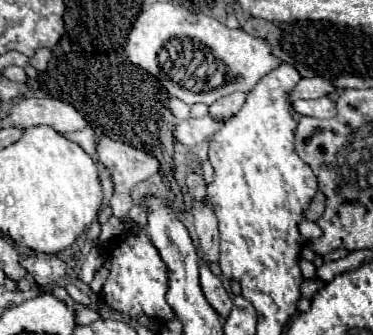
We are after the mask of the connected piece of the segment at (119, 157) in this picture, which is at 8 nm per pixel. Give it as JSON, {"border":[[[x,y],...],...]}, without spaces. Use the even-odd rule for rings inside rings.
{"border":[[[107,135],[95,137],[95,145],[99,151],[99,161],[109,169],[115,183],[115,193],[109,201],[113,215],[123,223],[131,223],[127,217],[129,209],[133,207],[131,189],[135,183],[153,177],[157,173],[159,161],[153,155],[147,155],[131,145],[117,143]]]}

